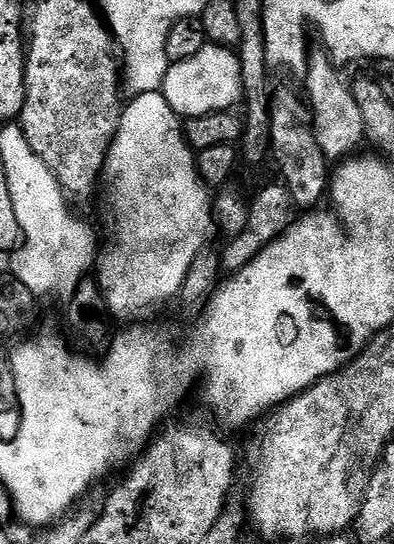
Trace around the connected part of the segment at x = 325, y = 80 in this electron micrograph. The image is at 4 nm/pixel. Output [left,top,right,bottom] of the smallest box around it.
[303,49,366,161]

